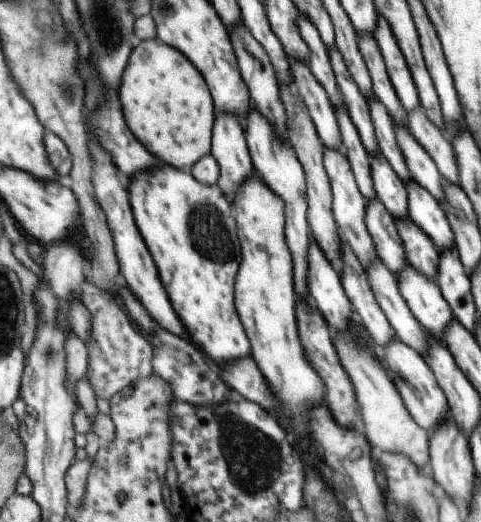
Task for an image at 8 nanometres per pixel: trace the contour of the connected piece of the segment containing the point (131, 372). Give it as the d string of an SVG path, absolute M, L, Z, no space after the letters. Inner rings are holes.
M90 287L81 300L94 315L93 335L90 341L86 341L90 352L87 376L97 390L97 398L109 401L119 390L150 376L153 369L146 338L132 326L120 306L114 304L111 298L112 296Z

